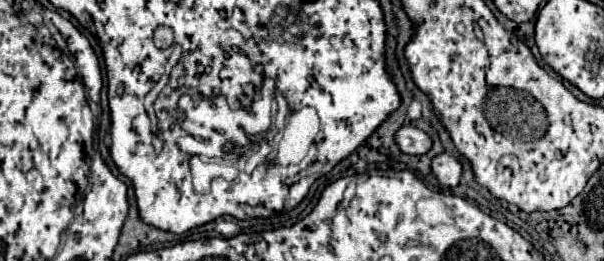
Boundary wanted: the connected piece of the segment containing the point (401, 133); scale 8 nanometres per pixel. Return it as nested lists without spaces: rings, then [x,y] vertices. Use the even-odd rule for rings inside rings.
[[[401,127],[395,133],[395,143],[407,155],[423,155],[431,149],[429,135],[417,127]]]

